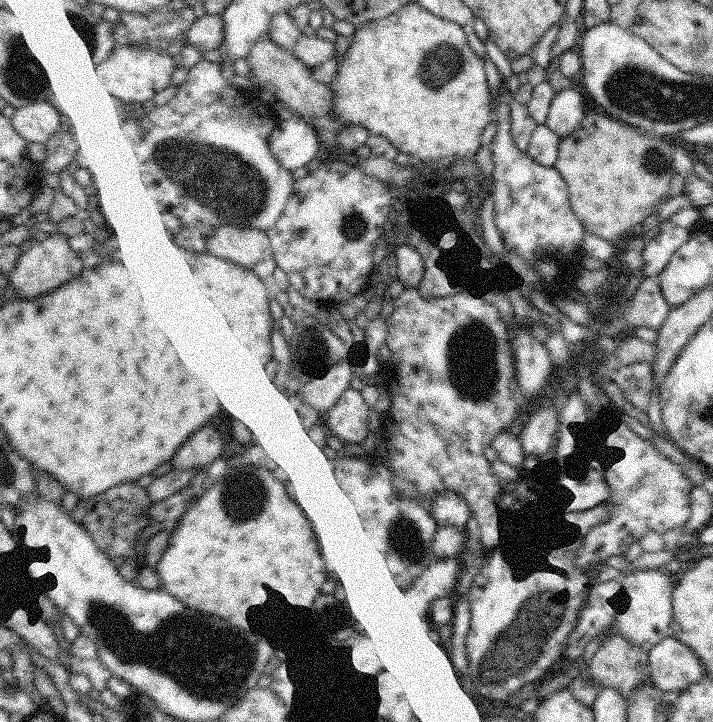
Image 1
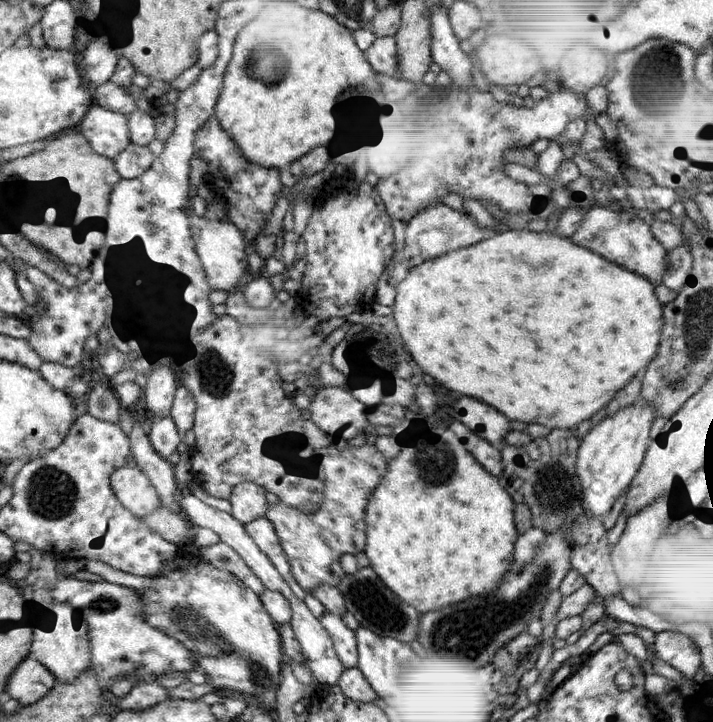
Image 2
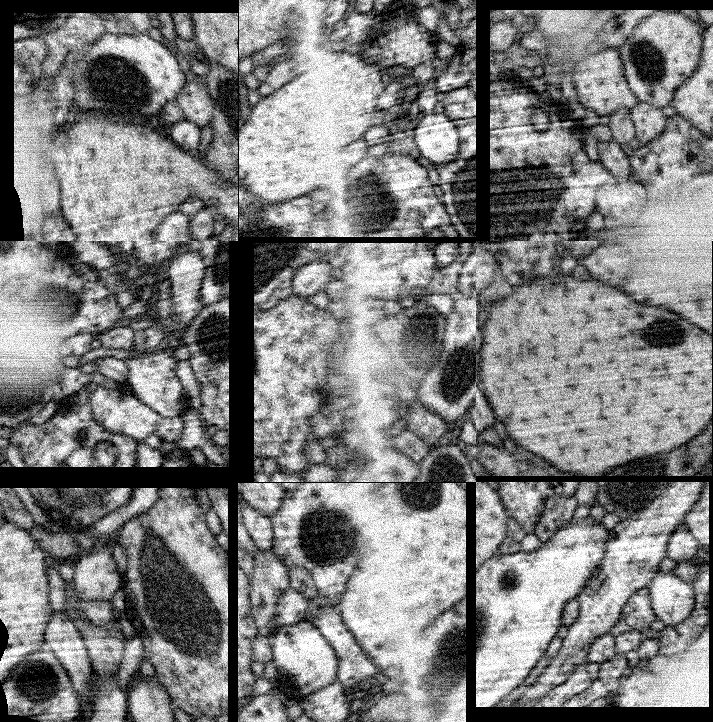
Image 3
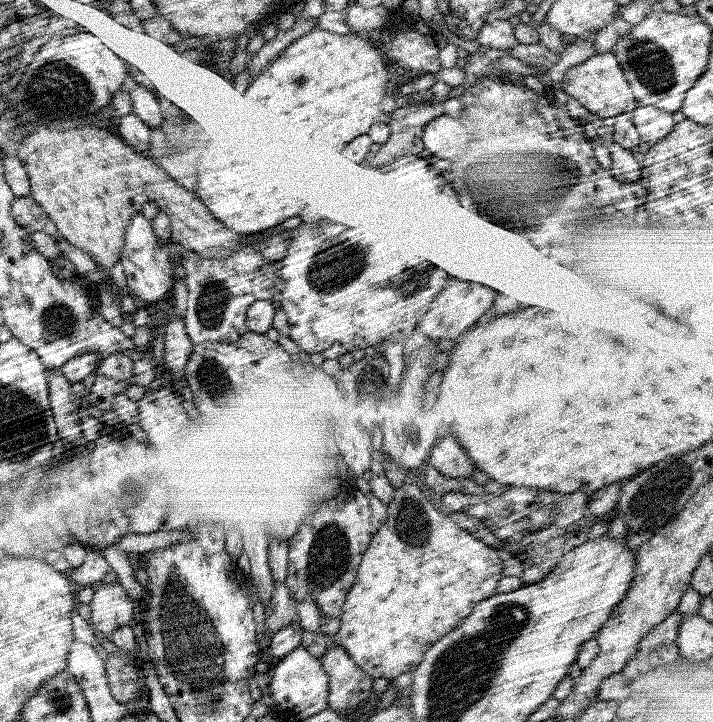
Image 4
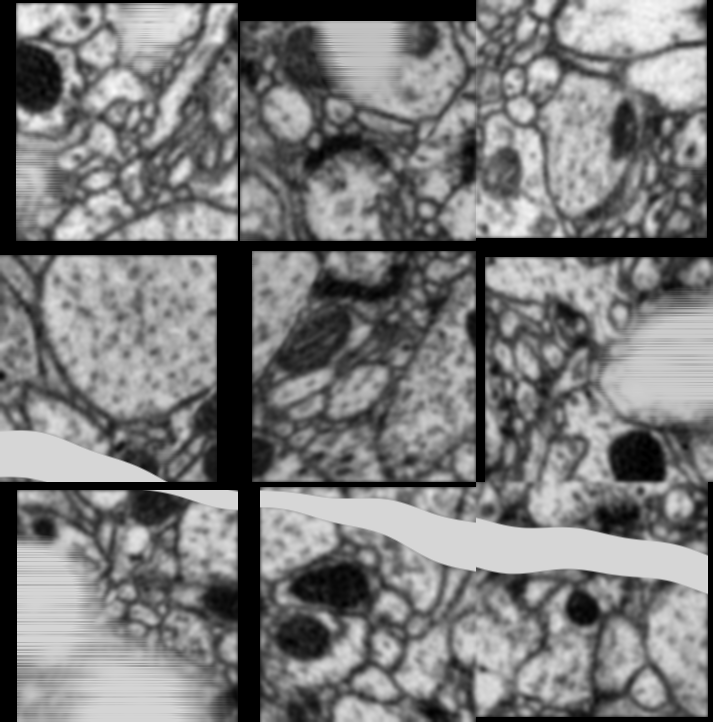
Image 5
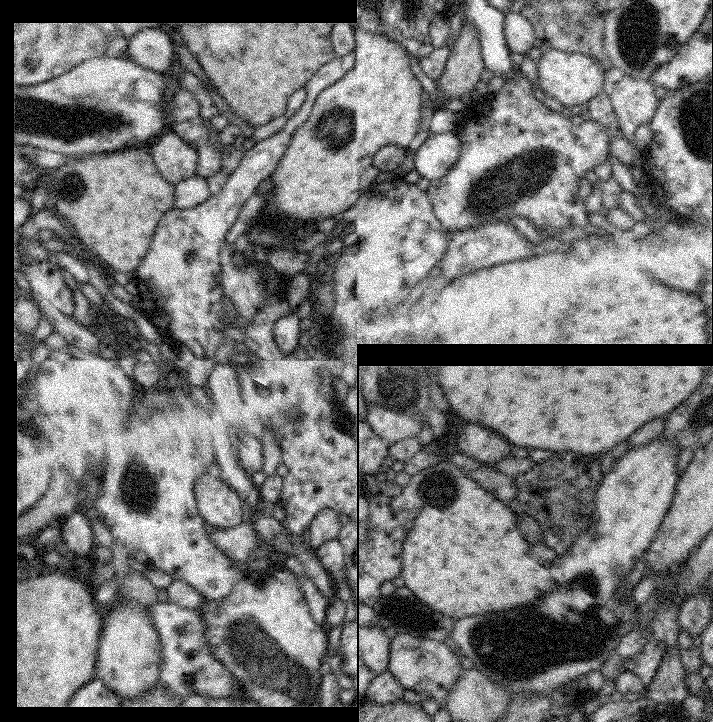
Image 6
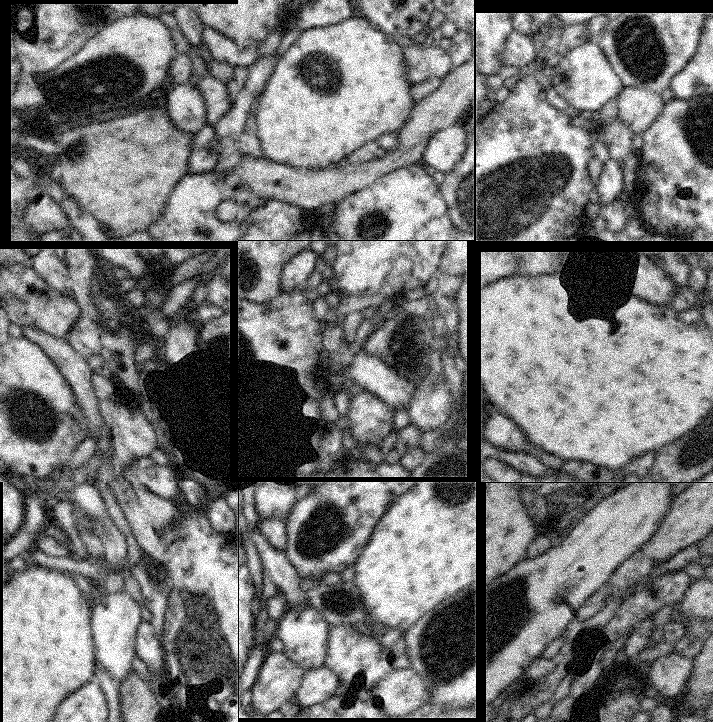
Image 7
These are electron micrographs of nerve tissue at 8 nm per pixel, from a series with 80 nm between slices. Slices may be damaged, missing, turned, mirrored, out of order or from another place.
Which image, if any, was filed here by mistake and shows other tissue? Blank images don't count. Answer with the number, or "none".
none

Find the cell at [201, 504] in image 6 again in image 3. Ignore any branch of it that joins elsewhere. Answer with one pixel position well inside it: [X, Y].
[74, 456]

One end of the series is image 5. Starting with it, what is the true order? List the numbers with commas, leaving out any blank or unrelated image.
5, 2, 6, 1, 7, 4, 3

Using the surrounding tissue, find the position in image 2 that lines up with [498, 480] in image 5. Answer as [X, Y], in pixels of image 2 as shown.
[216, 514]

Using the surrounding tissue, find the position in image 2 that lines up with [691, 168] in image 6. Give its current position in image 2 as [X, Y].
[643, 127]

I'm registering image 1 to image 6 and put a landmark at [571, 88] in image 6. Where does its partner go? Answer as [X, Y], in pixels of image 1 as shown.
[138, 89]

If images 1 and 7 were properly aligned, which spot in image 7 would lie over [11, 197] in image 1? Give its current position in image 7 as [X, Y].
[669, 207]

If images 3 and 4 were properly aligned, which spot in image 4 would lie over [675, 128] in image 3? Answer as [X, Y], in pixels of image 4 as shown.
[680, 131]

